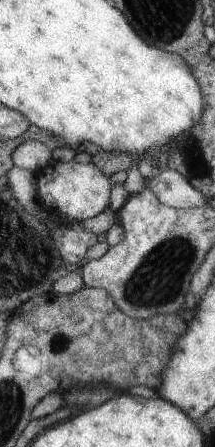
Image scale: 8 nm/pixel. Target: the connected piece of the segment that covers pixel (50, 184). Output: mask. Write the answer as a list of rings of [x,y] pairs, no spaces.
[[[53,161],[37,173],[38,177],[38,202],[47,212],[55,213],[67,219],[83,222],[99,212],[109,208],[109,194],[111,182],[109,176],[103,174],[93,163],[78,163]]]

